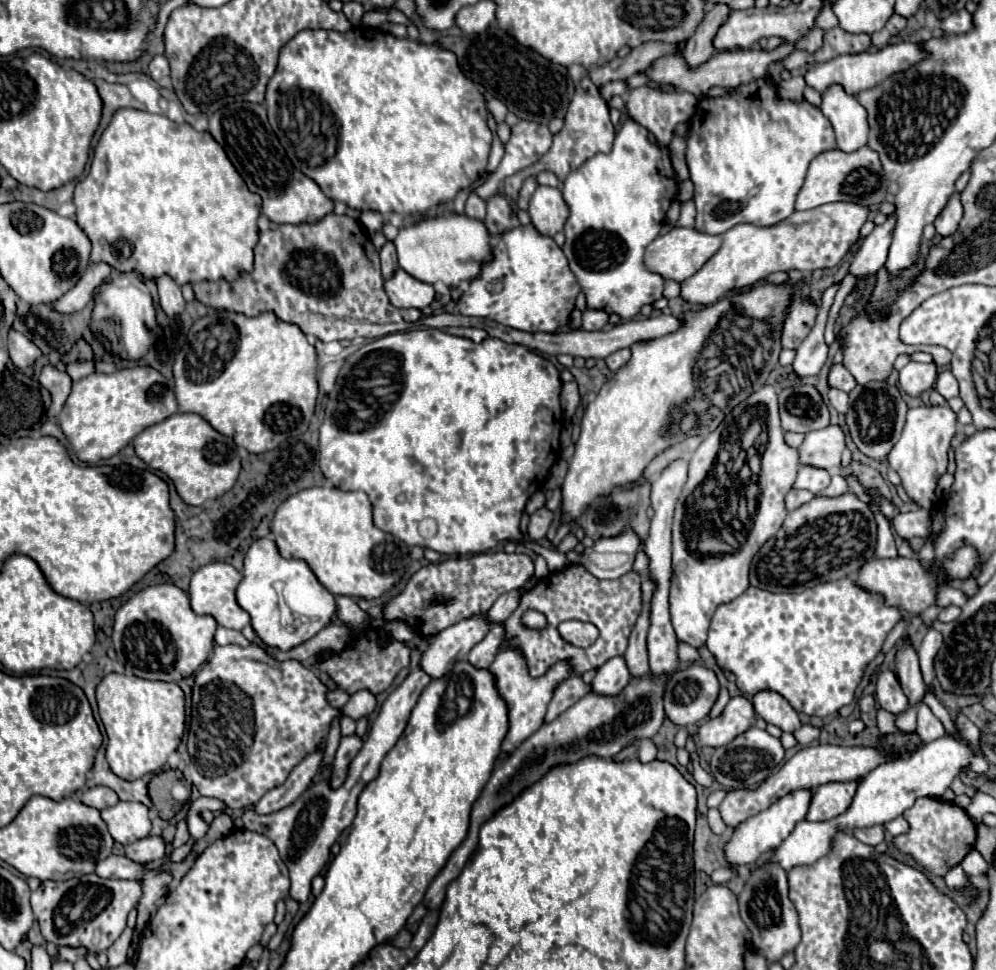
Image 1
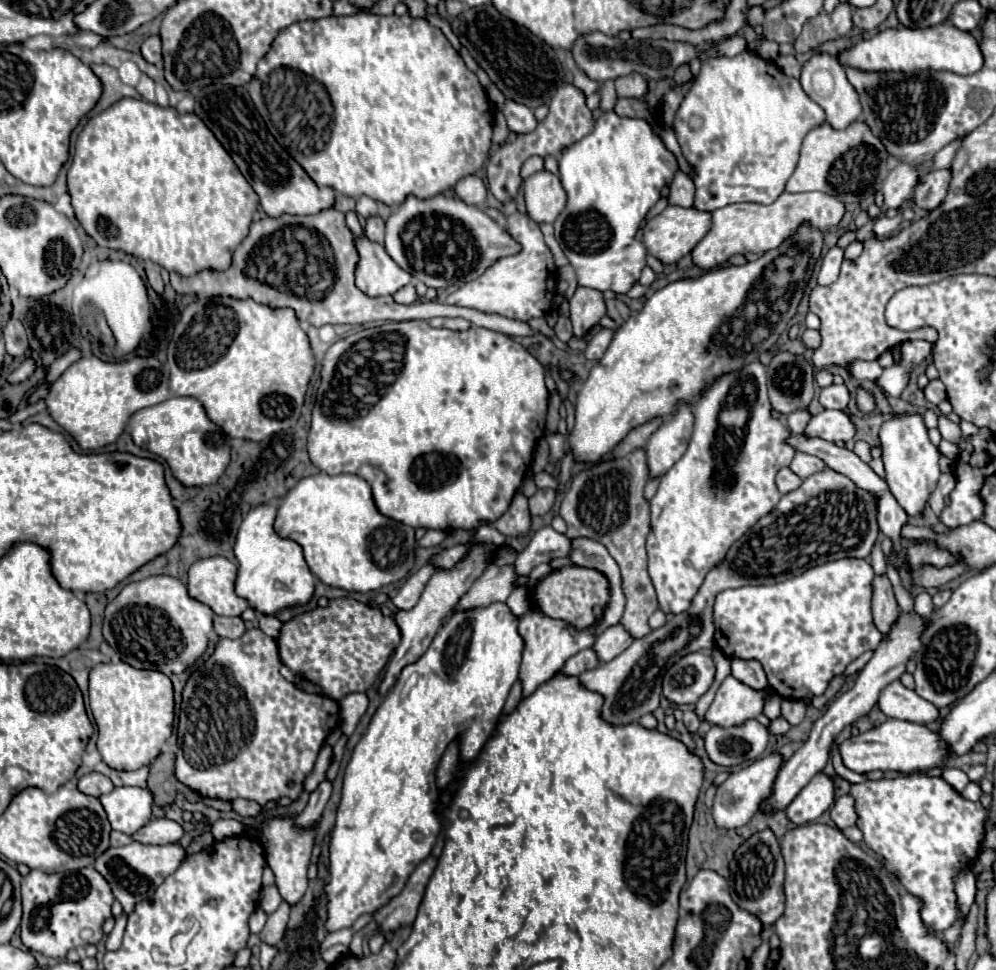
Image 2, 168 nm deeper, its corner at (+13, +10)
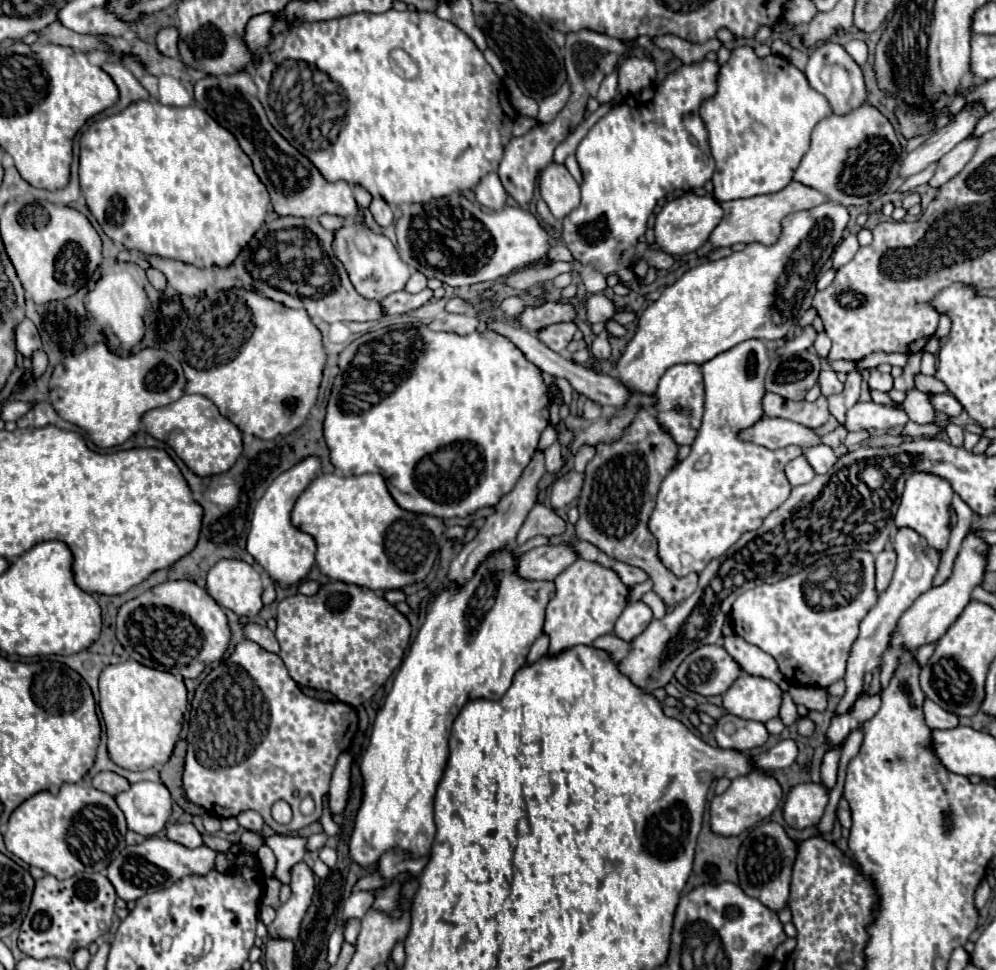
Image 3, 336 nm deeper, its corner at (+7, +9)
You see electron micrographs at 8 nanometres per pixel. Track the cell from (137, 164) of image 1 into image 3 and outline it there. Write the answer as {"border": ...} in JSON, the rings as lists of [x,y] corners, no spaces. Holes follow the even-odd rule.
{"border":[[[156,100],[134,102],[132,106],[124,108],[122,112],[118,112],[114,116],[100,118],[80,136],[80,188],[82,188],[82,194],[88,202],[88,208],[90,208],[92,216],[98,220],[102,230],[114,242],[120,242],[122,246],[126,246],[130,250],[140,250],[140,252],[146,252],[146,254],[158,254],[162,258],[182,260],[182,262],[194,264],[198,268],[204,268],[204,266],[210,266],[210,264],[230,266],[236,260],[236,256],[240,254],[240,250],[252,240],[256,230],[264,224],[266,210],[268,210],[268,204],[270,204],[268,190],[260,182],[260,178],[256,176],[256,172],[252,168],[252,160],[248,158],[248,154],[244,154],[244,150],[240,150],[240,144],[236,142],[236,138],[228,130],[224,130],[200,106],[176,108],[176,106],[164,106]]]}

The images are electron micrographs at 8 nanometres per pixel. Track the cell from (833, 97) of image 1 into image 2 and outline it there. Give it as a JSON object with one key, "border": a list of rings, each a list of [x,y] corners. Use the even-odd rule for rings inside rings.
{"border":[[[814,55],[804,67],[802,67],[802,77],[800,77],[800,83],[802,83],[802,89],[806,91],[806,95],[816,101],[824,113],[826,113],[826,123],[832,127],[832,129],[846,129],[846,125],[852,125],[860,113],[862,113],[862,107],[860,107],[860,99],[858,99],[858,93],[854,91],[854,87],[848,83],[846,79],[846,73],[844,73],[844,67],[836,61],[834,55]]]}

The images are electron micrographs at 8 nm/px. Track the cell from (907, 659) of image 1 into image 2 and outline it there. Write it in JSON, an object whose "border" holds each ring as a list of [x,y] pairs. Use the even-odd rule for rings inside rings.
{"border":[[[874,577],[872,585],[874,585],[874,601],[872,601],[874,625],[882,635],[886,635],[890,633],[890,625],[898,621],[900,609],[894,599],[894,591],[888,577]]]}

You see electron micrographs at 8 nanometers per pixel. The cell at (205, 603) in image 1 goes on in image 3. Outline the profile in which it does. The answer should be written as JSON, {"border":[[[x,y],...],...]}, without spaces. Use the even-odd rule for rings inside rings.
{"border":[[[220,560],[206,578],[208,594],[238,616],[252,618],[262,610],[262,576],[242,560]]]}

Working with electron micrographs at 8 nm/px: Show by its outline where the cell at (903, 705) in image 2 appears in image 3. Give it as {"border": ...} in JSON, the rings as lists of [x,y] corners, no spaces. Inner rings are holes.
{"border":[[[932,700],[924,702],[924,716],[926,716],[926,724],[932,730],[948,730],[948,728],[956,728],[958,726],[958,716],[942,710]]]}

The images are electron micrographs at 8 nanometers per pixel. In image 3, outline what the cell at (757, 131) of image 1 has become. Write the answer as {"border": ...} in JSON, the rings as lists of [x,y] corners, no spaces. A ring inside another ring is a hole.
{"border":[[[740,46],[732,50],[730,60],[720,68],[718,92],[702,104],[700,114],[706,122],[710,150],[716,160],[716,172],[712,176],[714,198],[726,202],[758,194],[772,194],[788,186],[796,166],[808,152],[812,128],[822,118],[832,114],[832,108],[828,106],[828,100],[820,92],[808,86],[804,72],[792,66],[786,58],[774,54],[758,58],[750,46]]]}

